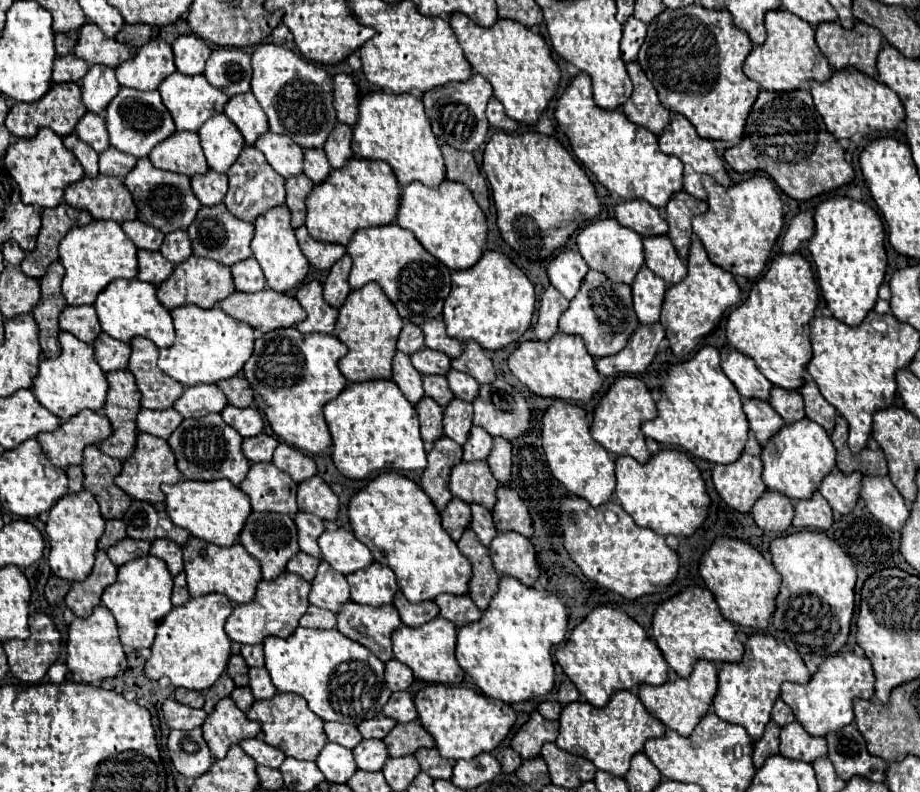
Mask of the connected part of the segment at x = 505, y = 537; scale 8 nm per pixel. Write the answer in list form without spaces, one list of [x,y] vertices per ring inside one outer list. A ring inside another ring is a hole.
[[[499,533],[489,545],[491,559],[501,577],[513,577],[527,587],[539,579],[541,569],[531,541],[519,533]]]

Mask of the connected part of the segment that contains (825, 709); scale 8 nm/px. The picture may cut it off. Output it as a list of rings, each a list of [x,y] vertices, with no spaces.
[[[839,653],[827,657],[819,671],[811,677],[807,685],[783,683],[781,699],[791,707],[795,719],[807,729],[813,737],[825,737],[831,731],[839,731],[845,725],[853,723],[853,699],[873,699],[875,693],[875,677],[873,667],[867,657],[859,657],[855,653]]]

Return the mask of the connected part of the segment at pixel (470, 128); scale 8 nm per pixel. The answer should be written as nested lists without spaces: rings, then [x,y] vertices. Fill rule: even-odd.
[[[477,73],[465,83],[447,83],[443,87],[427,91],[423,103],[437,139],[461,151],[477,151],[485,143],[489,133],[489,121],[485,109],[491,97],[493,97],[491,83]]]

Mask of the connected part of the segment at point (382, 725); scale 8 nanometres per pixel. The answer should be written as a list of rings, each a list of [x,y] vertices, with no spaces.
[[[379,715],[375,719],[359,723],[359,731],[365,739],[385,739],[385,735],[395,727],[395,719],[389,719],[385,715]]]

